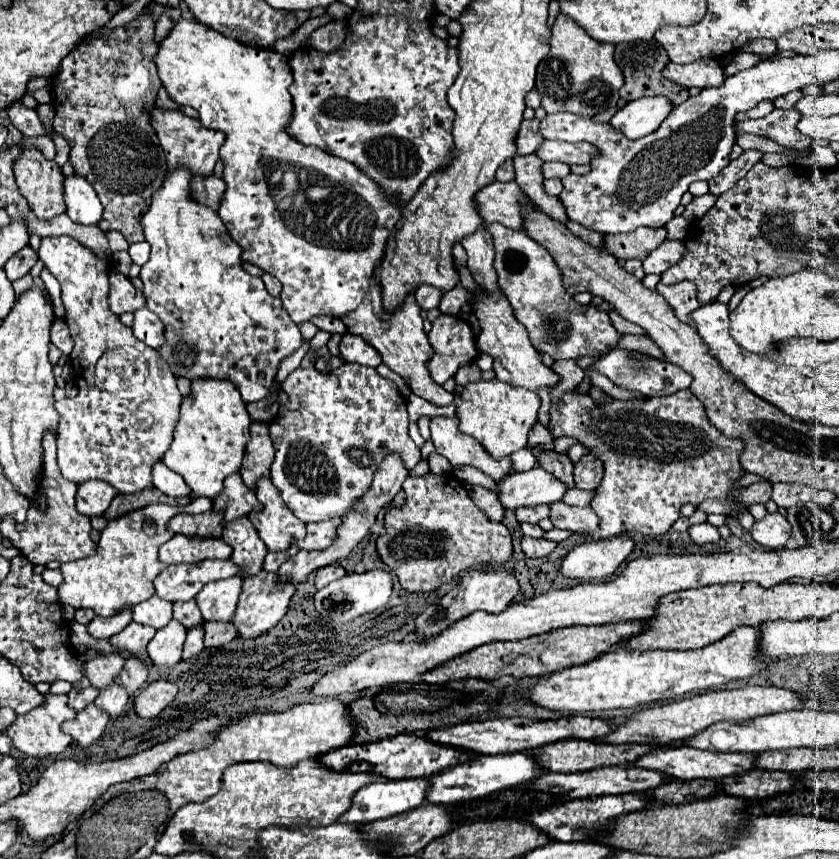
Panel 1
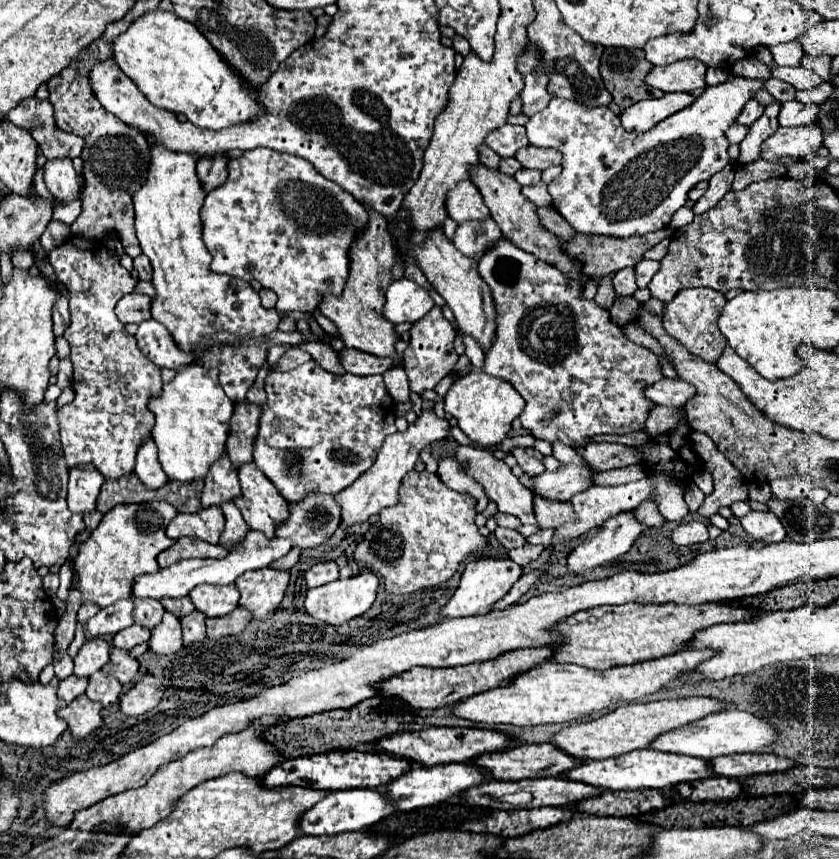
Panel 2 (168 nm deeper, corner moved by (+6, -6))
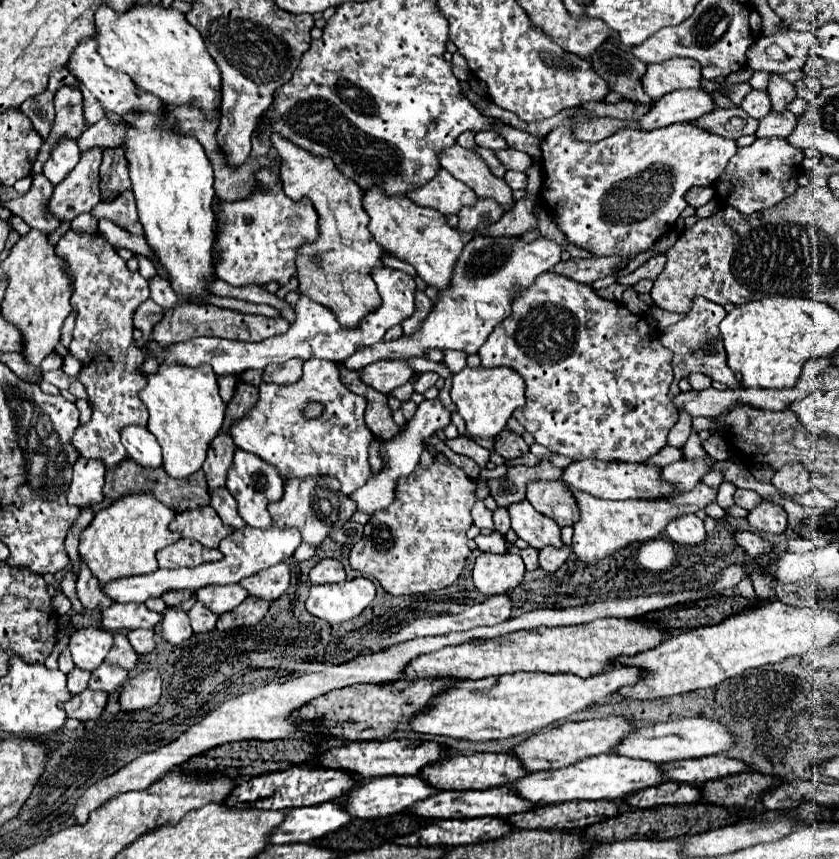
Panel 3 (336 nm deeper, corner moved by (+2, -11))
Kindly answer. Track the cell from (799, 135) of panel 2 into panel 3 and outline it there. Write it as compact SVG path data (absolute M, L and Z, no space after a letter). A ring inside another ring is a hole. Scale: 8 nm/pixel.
M756 139L748 147L738 147L736 155L728 161L724 173L714 181L714 191L720 203L726 203L742 215L752 215L766 207L772 207L792 195L798 184L794 167L804 161L804 153L792 147L786 139Z

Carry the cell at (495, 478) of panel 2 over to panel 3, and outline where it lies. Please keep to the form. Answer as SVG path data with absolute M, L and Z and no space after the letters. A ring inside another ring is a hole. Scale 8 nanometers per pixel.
M528 501L516 503L508 507L512 517L512 529L520 539L524 539L530 547L542 549L542 547L562 547L560 539L560 527L546 515L538 513Z

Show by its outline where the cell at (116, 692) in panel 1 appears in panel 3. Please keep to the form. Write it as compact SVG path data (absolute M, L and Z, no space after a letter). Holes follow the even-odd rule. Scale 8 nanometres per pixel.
M102 663L98 665L94 671L92 671L92 677L90 677L90 689L94 691L106 691L106 693L116 693L124 681L128 679L128 673L126 669L122 667L114 667L114 665L108 665L108 663Z

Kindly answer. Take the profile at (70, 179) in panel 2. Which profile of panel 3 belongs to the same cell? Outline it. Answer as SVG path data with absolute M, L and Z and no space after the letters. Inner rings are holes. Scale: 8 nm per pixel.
M60 139L60 143L56 143L52 155L44 163L46 179L52 181L52 185L60 183L74 169L78 159L80 159L80 149L76 139Z

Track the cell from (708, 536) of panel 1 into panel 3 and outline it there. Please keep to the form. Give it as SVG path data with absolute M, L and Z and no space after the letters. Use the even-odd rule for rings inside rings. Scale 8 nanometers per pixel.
M694 513L674 517L666 525L666 533L674 543L680 543L680 545L698 545L706 539L704 523Z

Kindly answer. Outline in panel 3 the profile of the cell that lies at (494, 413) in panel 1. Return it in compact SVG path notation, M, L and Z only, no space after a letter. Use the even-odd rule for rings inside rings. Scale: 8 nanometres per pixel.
M464 367L460 373L452 375L450 397L458 407L460 417L466 421L470 435L478 437L496 437L510 419L516 407L524 407L524 379L508 367Z

